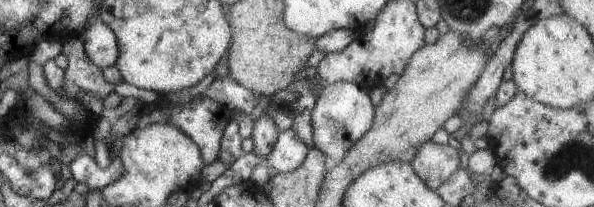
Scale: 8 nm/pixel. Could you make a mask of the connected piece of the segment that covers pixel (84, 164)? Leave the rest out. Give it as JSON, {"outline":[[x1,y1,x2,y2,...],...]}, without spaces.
{"outline":[[85,152,79,155,70,165,65,174,77,183,86,184,90,191,100,191,108,184,115,182,122,175,123,169,119,157,114,157,108,168,99,168,95,158]]}

